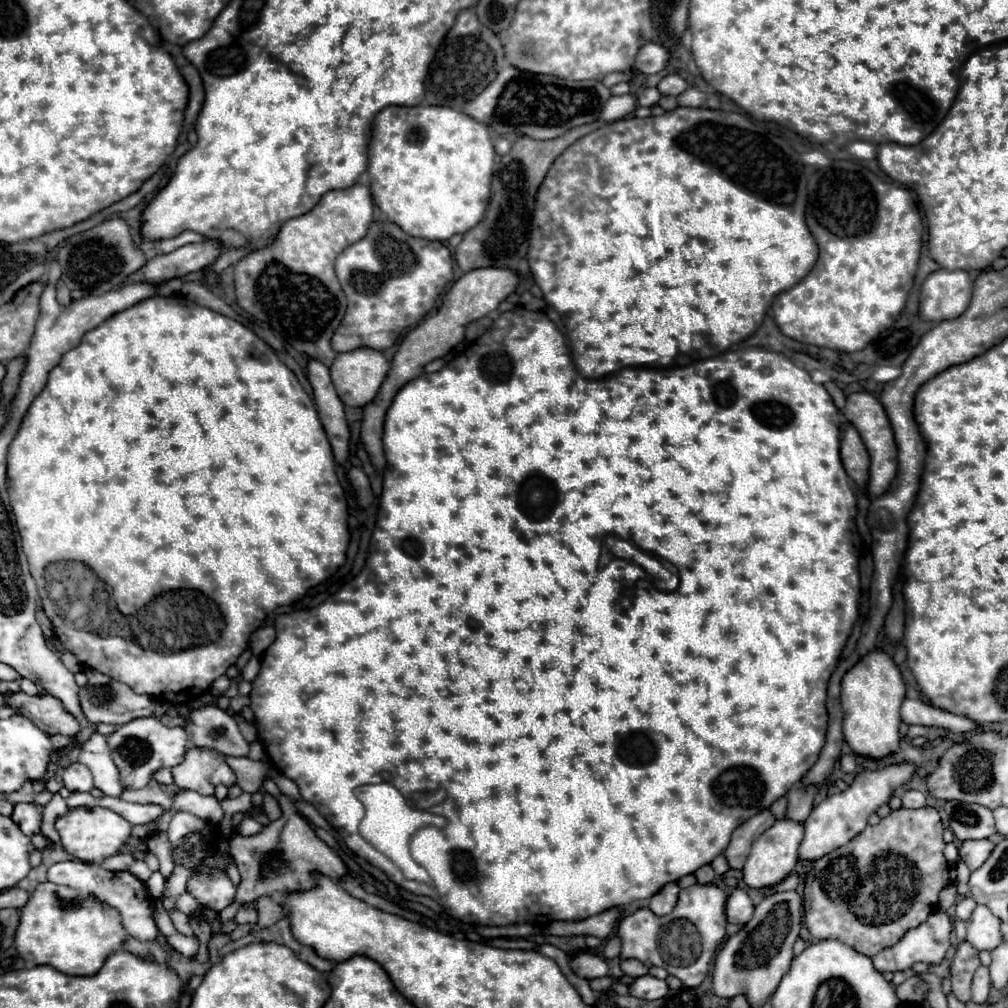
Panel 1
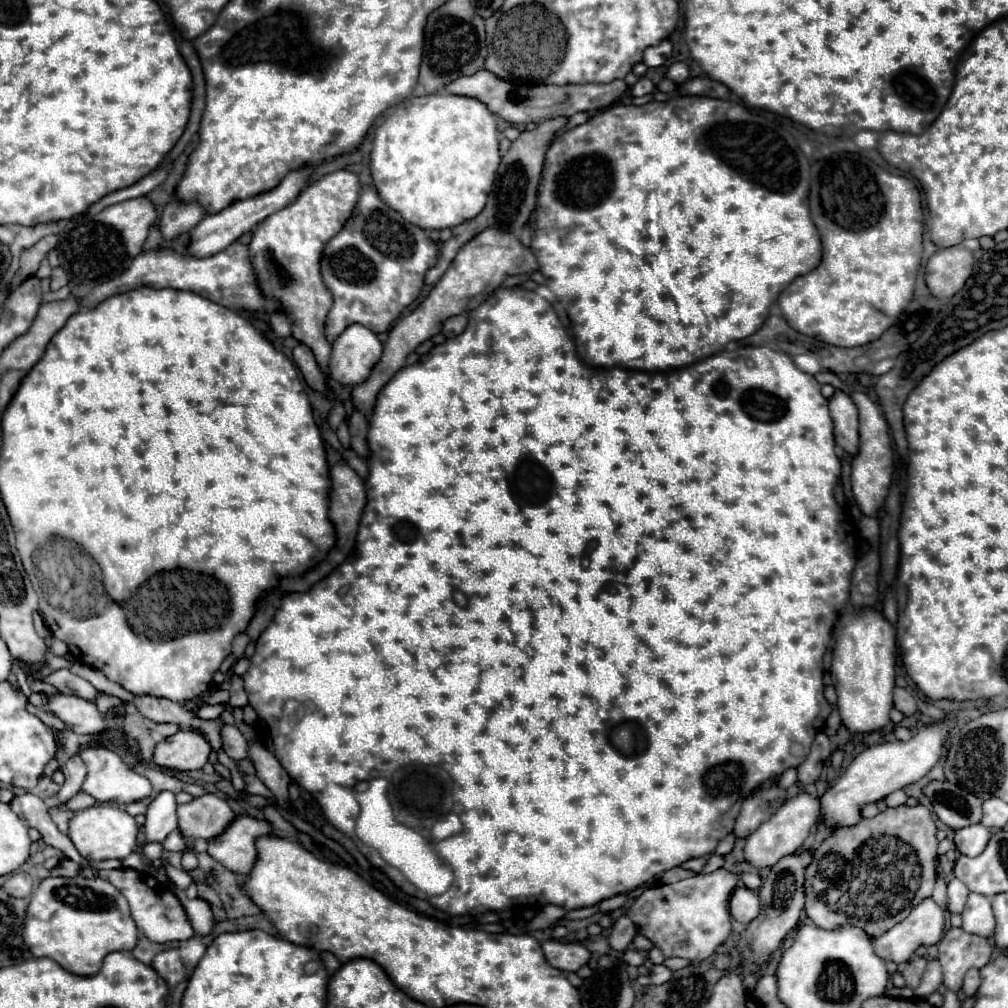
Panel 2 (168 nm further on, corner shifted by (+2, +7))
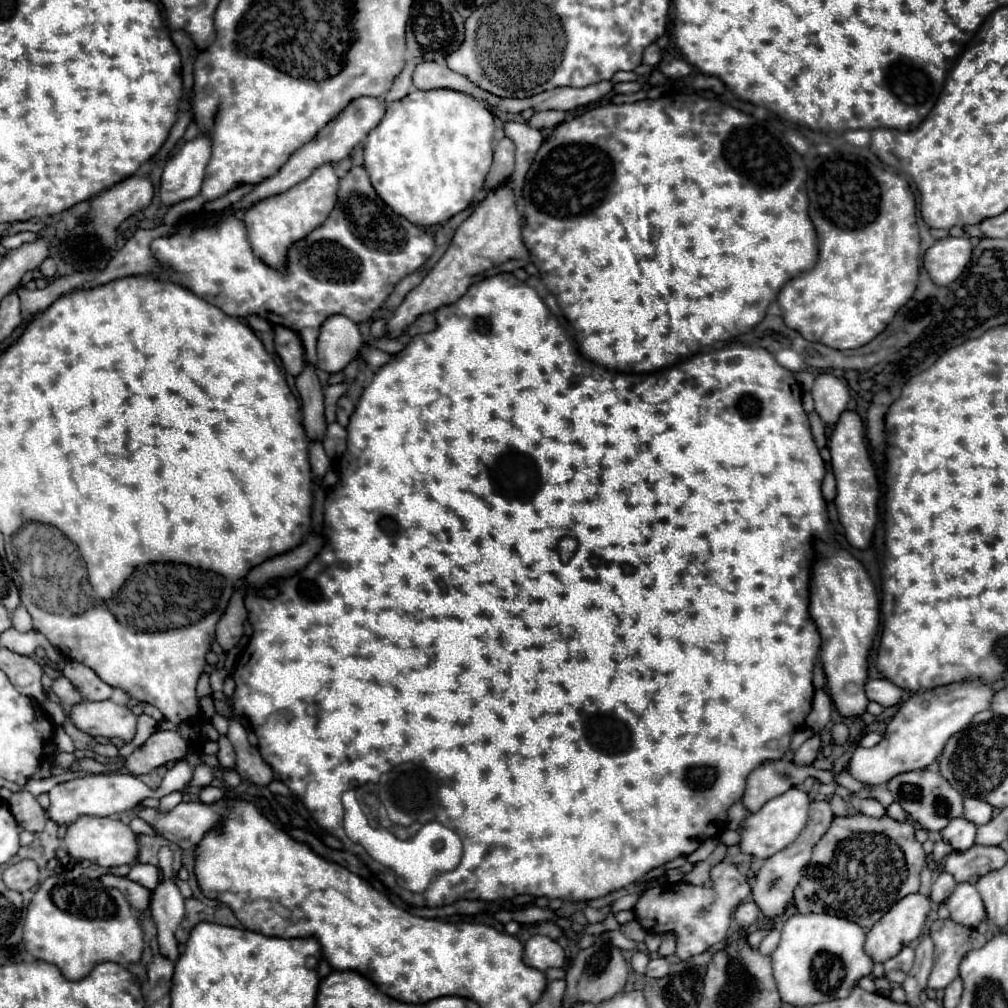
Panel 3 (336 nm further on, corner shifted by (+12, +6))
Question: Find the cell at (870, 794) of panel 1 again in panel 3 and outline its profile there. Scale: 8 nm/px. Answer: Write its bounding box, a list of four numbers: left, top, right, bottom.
[851,680,995,784]

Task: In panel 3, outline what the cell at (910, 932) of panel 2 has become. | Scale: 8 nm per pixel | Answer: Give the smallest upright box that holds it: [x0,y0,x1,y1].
[865,892,931,962]

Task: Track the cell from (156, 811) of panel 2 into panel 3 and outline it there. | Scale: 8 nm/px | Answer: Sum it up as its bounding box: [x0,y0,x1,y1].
[159,792,181,812]

